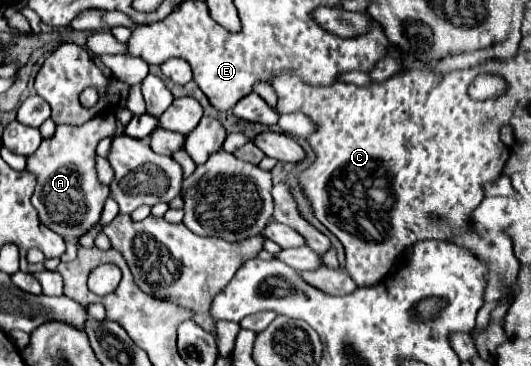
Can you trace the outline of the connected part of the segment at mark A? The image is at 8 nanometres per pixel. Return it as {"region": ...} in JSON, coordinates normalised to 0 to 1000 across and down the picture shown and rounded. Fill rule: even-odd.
{"region":[[[192,311],[169,333],[158,333],[154,344],[121,339],[105,350],[98,377],[79,383],[72,410],[53,426],[49,459],[72,486],[60,530],[60,563],[72,574],[79,612],[124,656],[147,656],[188,607],[192,563],[203,541],[203,508],[188,503],[181,486],[177,421],[181,393],[200,372],[215,372],[215,355],[215,311]]]}

